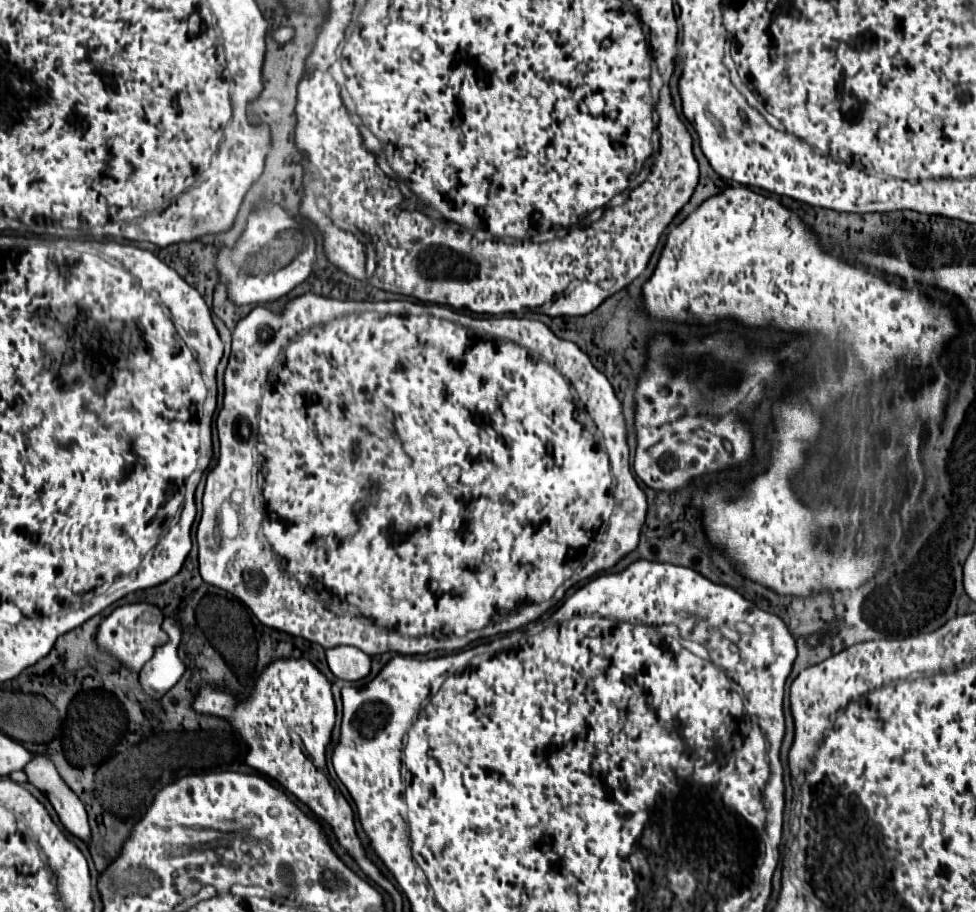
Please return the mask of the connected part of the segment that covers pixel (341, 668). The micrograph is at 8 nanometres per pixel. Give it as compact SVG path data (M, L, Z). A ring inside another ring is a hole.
M337 646L325 652L331 672L341 680L361 680L371 670L371 658L355 646Z

